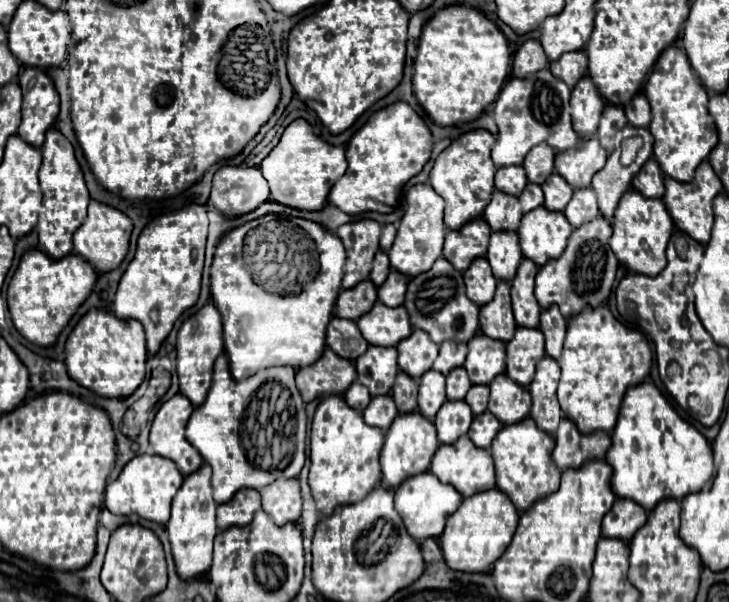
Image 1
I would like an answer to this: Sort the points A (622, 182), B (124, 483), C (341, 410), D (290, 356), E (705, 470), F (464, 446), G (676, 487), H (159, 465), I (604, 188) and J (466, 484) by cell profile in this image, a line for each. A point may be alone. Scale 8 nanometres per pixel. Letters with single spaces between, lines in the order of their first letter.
A I
B H
C
D
E G
F J

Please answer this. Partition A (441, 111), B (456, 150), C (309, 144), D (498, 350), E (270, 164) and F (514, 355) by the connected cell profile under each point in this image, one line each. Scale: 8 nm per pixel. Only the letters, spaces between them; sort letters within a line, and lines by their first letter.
A
B
C E
D
F

